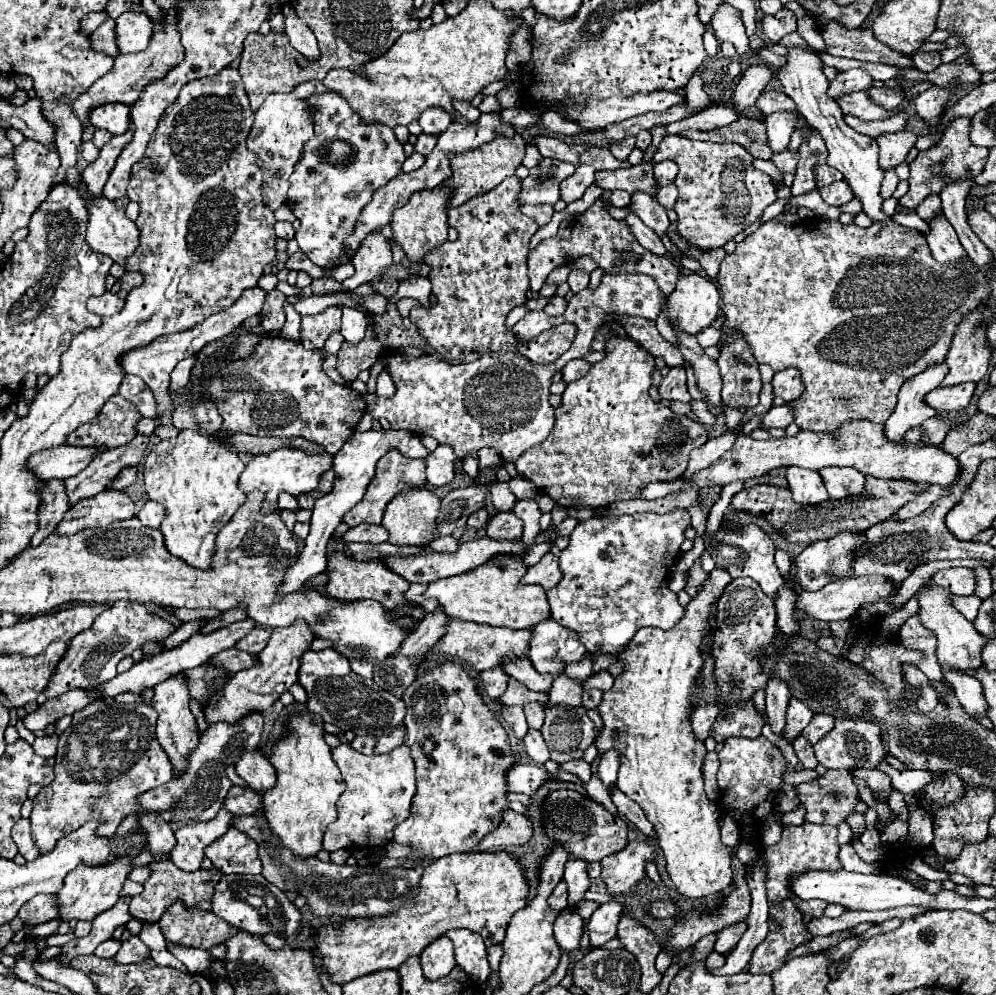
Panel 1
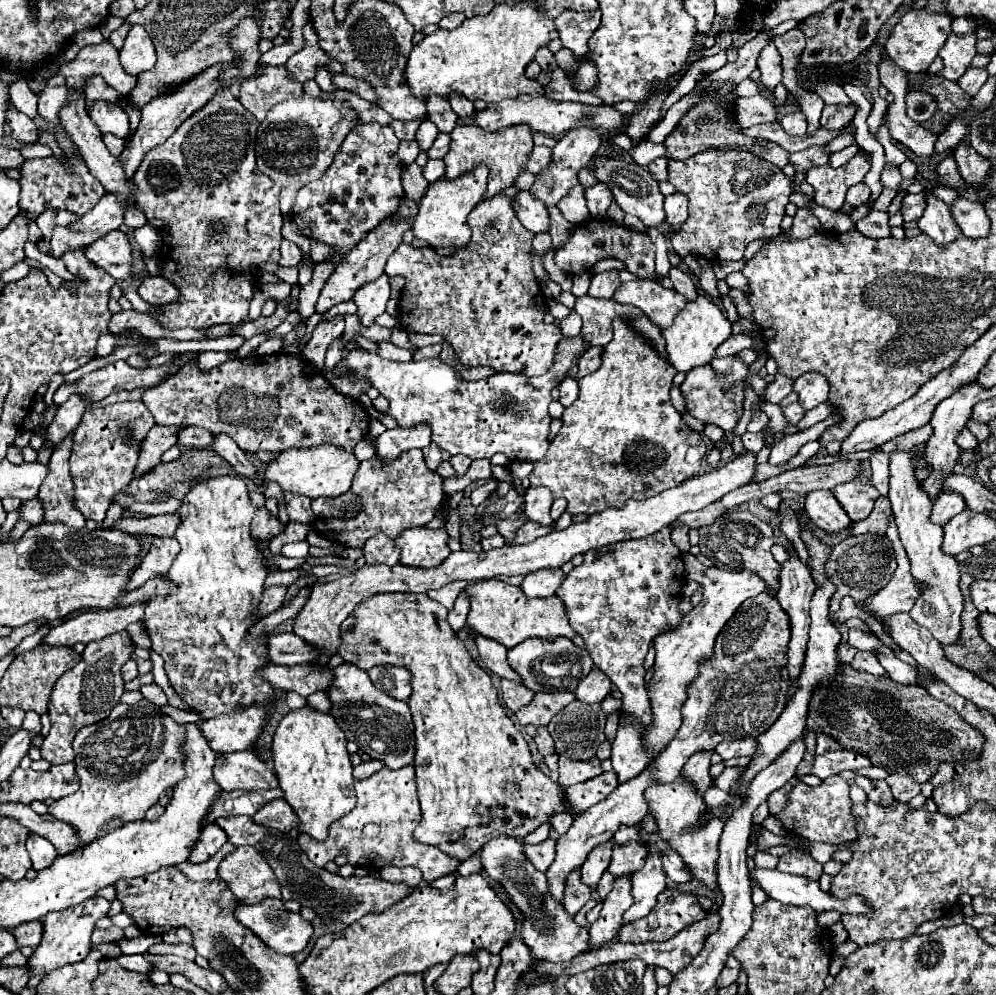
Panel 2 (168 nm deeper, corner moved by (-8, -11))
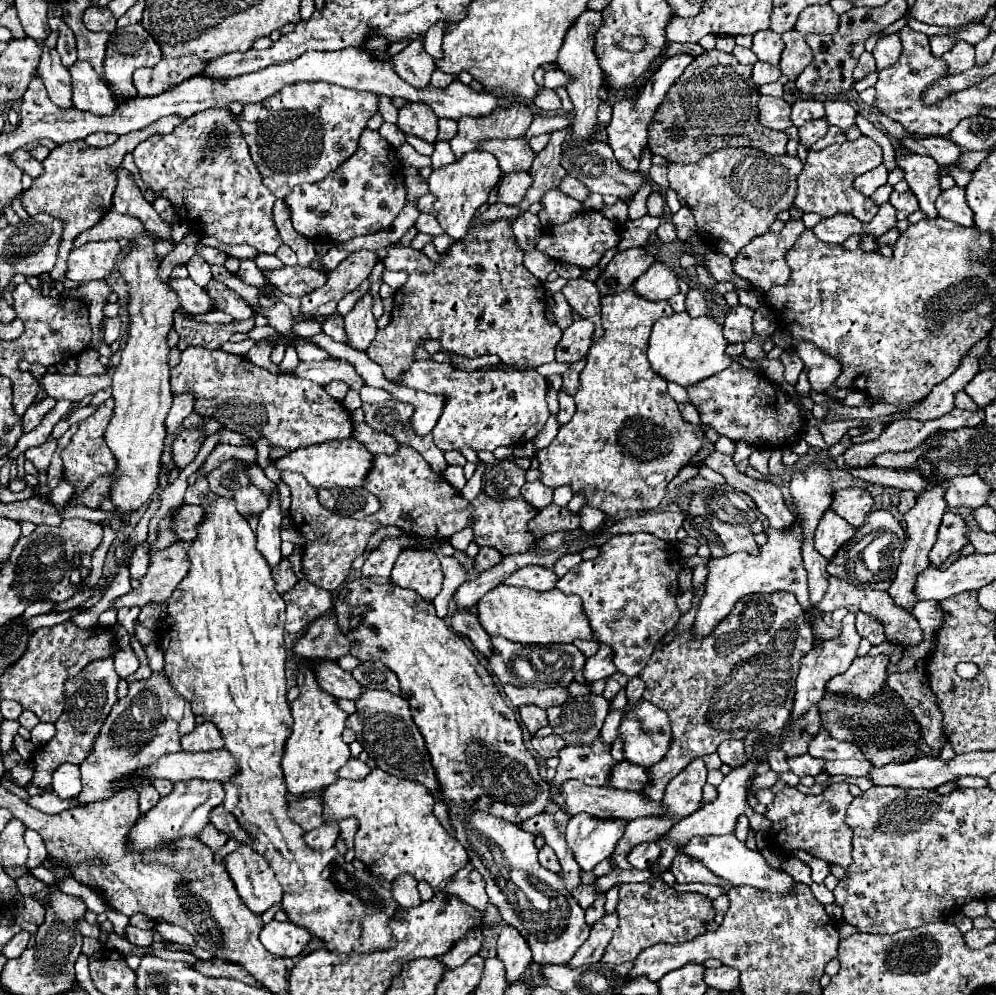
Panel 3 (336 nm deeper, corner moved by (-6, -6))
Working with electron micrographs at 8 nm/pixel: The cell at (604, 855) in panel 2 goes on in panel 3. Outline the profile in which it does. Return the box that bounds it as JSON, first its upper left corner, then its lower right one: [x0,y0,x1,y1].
[565,814,625,872]

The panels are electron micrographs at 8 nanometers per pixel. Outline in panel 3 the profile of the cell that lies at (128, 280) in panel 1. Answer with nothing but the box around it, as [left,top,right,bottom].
[167,278,211,314]

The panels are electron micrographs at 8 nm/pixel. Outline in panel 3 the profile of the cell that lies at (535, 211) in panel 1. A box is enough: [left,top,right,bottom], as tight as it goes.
[497,174,533,206]

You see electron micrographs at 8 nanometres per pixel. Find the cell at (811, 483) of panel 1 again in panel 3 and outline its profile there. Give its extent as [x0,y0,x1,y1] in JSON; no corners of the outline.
[815,510,855,560]

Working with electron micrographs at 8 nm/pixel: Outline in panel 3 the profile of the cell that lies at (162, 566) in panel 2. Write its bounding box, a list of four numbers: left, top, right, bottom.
[111,542,189,608]

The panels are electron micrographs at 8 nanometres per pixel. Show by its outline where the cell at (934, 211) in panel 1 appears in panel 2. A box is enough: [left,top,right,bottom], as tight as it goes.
[931,187,959,205]

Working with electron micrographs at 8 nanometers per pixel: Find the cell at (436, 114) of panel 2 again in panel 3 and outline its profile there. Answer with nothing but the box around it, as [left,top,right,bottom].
[393,38,435,90]

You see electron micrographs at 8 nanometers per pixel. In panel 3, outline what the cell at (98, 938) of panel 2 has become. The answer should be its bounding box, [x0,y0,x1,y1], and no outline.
[125,926,151,946]

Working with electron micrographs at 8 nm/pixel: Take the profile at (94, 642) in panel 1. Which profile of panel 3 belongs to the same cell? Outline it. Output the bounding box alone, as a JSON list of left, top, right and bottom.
[33,656,119,786]

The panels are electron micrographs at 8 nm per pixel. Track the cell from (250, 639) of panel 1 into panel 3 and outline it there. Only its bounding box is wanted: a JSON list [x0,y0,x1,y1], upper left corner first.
[291,614,349,660]

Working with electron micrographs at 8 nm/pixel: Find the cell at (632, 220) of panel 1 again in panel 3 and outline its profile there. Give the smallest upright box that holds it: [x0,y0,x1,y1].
[685,290,709,318]

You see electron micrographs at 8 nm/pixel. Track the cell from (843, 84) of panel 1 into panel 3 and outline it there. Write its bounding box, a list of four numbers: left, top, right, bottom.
[799,116,829,148]

